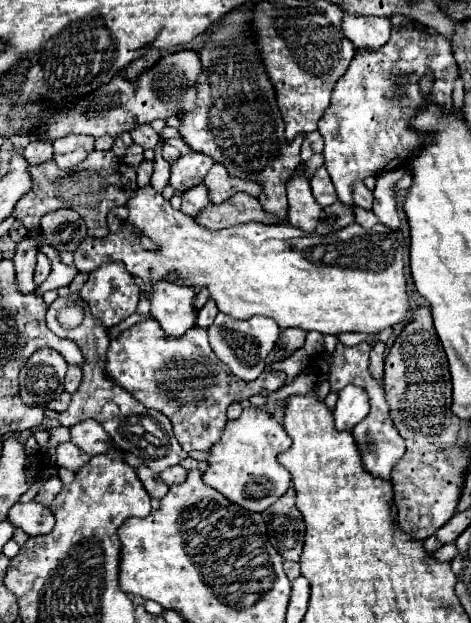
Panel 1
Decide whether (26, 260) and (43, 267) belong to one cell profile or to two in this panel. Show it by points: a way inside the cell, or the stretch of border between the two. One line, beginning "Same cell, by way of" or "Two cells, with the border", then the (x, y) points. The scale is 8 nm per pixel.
Two cells, with the border (38, 288), (36, 286), (36, 283), (34, 282), (33, 277), (35, 274), (37, 255), (39, 254), (39, 251)

